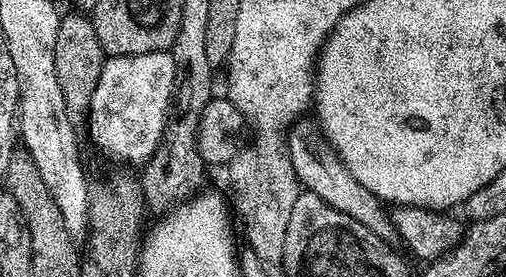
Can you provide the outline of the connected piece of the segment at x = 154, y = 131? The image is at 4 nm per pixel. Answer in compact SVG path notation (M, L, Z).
M155 50L145 54L109 57L102 68L102 76L98 76L98 84L94 88L92 105L86 115L92 138L110 154L118 154L122 158L151 158L164 135L166 123L170 118L170 107L174 102L174 56L167 50Z

